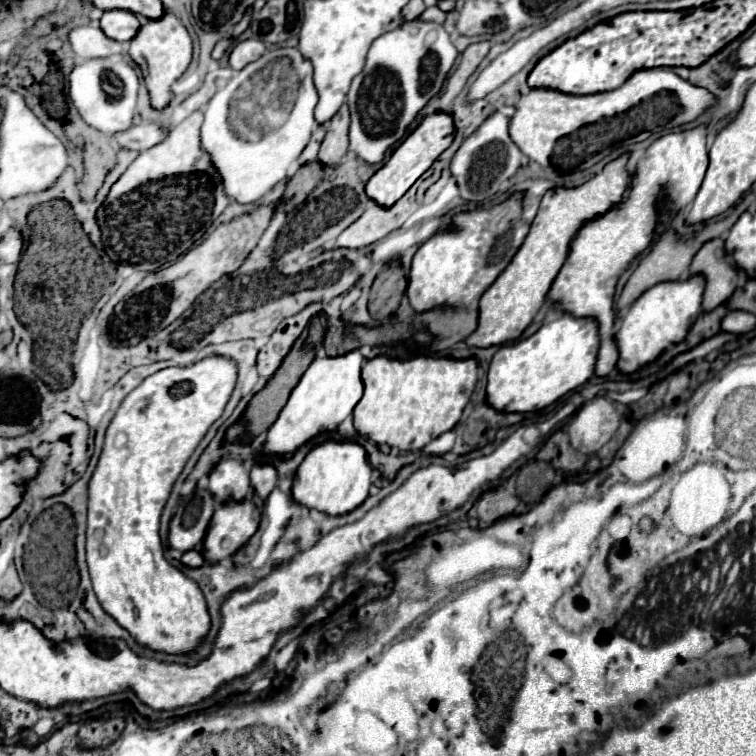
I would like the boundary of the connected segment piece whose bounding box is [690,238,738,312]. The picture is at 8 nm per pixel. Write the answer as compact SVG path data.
M722 238L710 240L702 246L702 250L694 256L690 264L690 276L704 276L704 302L702 310L714 310L716 306L724 304L730 296L732 290L736 288L736 270L732 264L726 262L726 252L724 252L724 242Z

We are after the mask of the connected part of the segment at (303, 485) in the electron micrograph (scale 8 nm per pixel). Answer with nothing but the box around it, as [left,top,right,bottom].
[292,440,372,516]

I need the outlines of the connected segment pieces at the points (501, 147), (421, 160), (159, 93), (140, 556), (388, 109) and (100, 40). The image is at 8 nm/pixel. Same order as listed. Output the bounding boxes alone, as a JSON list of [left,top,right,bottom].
[[452,114,522,202],[366,112,454,206],[128,8,192,110],[86,354,236,654],[348,22,458,164],[70,26,122,58]]

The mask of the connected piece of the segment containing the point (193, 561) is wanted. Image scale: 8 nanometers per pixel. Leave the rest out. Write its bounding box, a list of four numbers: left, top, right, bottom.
[182,550,204,568]

